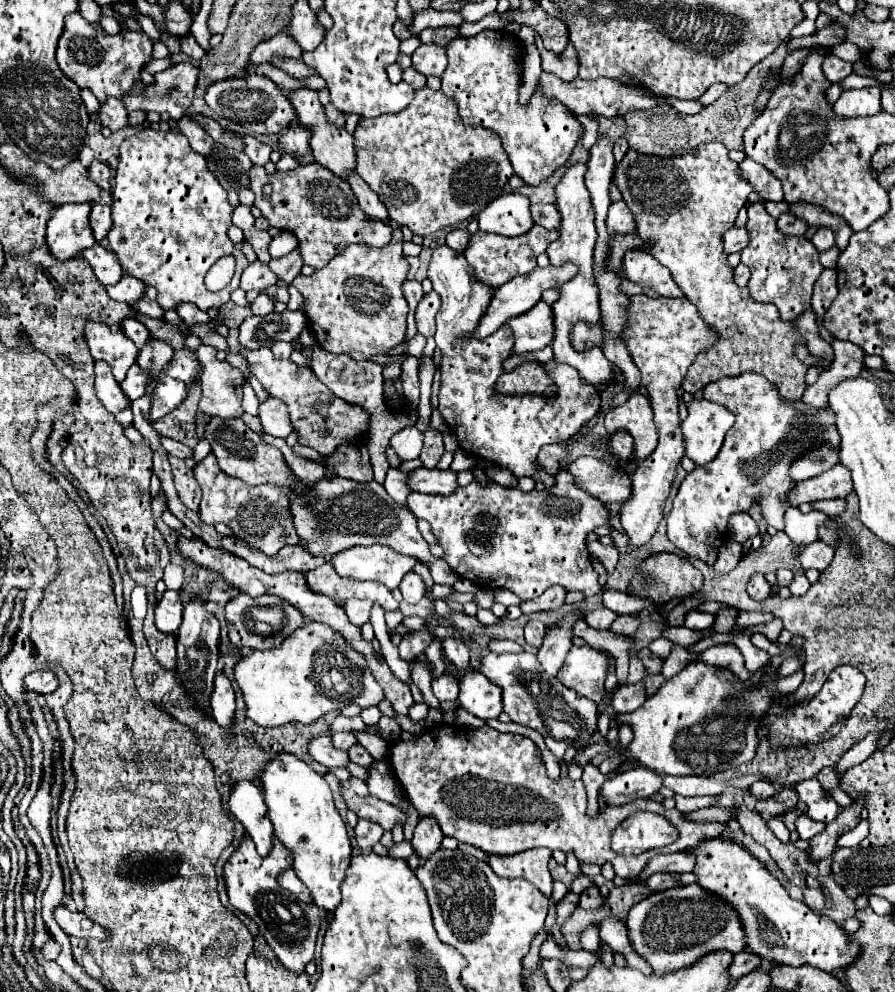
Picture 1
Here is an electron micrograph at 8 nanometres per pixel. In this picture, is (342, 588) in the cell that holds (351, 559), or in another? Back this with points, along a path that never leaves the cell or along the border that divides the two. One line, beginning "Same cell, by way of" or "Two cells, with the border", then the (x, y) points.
Two cells, with the border (328, 560), (341, 578), (361, 582), (378, 582), (385, 585), (391, 591)

